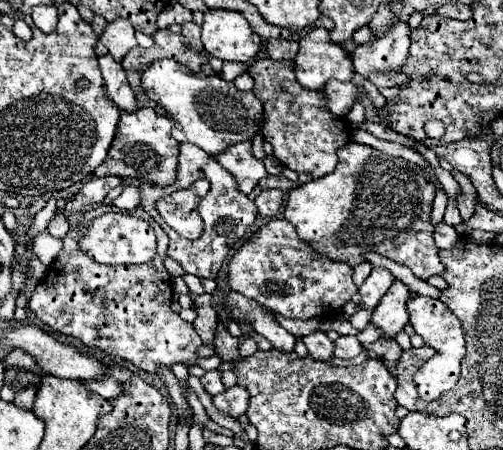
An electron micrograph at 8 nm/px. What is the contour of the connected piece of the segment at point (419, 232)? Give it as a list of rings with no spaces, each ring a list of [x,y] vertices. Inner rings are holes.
[[[349,142],[337,154],[339,164],[331,174],[289,192],[283,214],[297,228],[299,238],[309,242],[315,252],[351,266],[363,262],[363,252],[379,250],[379,254],[411,268],[421,280],[441,274],[445,266],[437,256],[429,222],[435,182],[427,180],[419,166],[365,144]]]

